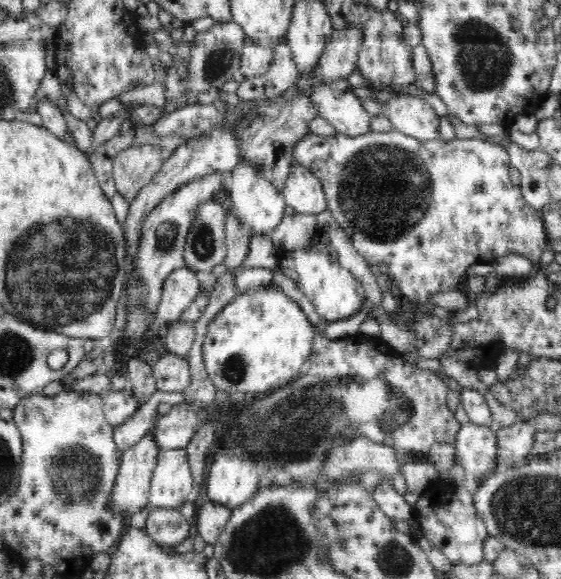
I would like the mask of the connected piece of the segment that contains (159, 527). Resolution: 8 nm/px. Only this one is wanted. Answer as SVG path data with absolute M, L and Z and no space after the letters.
M149 507L145 530L157 544L172 548L189 536L191 523L180 510Z

